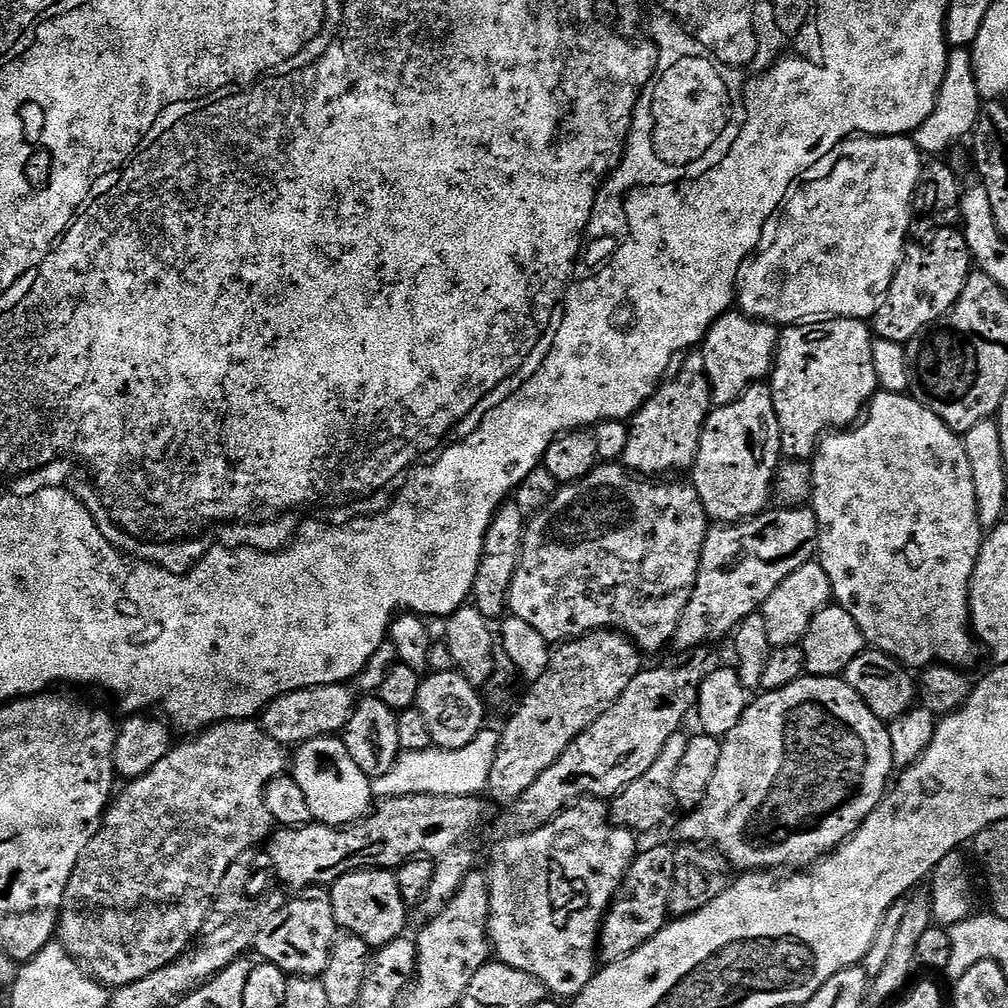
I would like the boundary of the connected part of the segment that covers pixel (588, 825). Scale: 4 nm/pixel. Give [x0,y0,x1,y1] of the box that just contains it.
[486,798,638,998]

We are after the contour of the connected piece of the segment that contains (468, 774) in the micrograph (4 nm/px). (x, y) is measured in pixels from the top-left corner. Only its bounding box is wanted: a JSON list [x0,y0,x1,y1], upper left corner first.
[372,726,500,798]

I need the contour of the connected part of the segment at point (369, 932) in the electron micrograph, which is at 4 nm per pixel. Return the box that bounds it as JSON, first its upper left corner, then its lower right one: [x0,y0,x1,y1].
[330,868,409,950]

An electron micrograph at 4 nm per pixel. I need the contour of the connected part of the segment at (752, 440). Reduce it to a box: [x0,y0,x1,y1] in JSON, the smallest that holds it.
[690,383,782,525]

